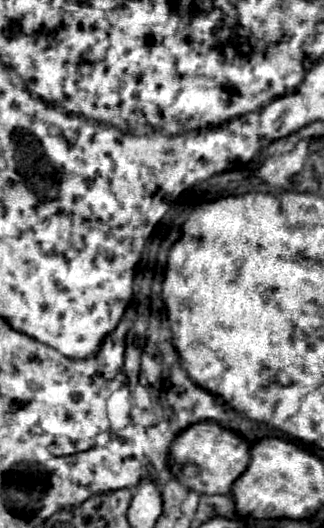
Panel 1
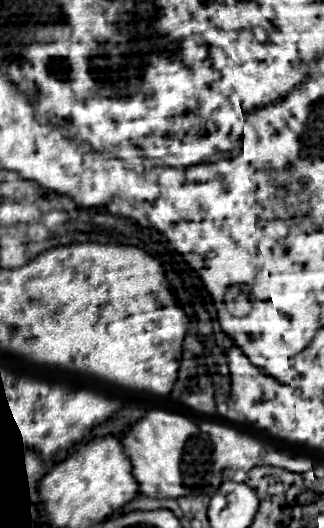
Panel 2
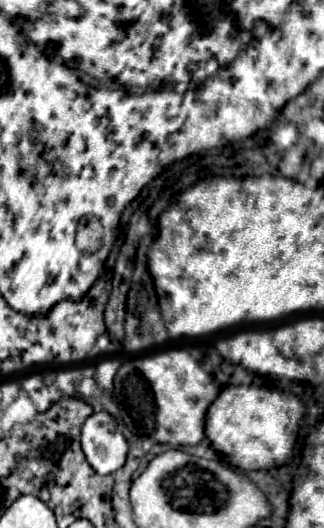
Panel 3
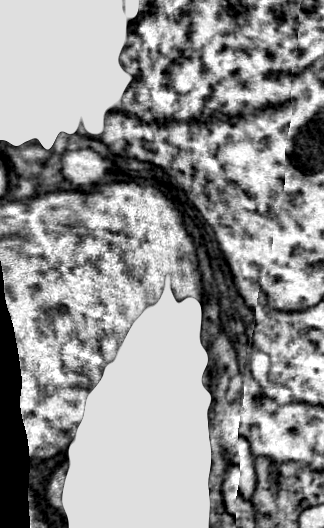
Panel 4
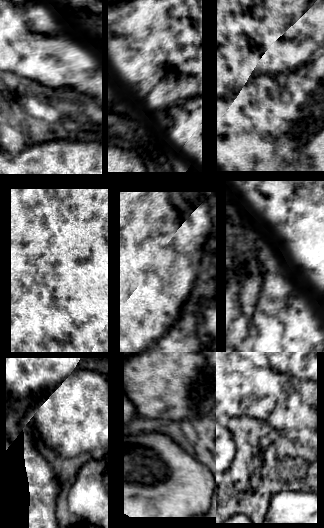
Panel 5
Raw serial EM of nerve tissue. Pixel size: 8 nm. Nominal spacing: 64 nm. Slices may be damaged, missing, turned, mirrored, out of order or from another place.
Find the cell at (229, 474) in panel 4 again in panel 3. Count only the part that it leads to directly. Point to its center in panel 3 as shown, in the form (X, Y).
(103, 446)

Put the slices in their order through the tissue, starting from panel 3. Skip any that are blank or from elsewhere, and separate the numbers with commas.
3, 2, 5, 1, 4

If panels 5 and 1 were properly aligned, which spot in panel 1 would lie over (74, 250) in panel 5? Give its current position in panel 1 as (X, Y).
(277, 290)

